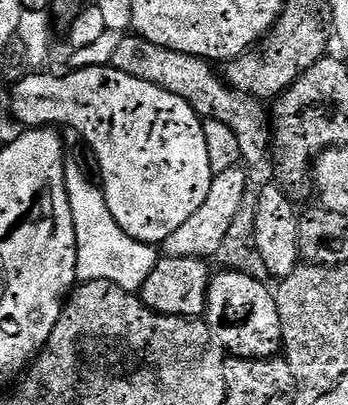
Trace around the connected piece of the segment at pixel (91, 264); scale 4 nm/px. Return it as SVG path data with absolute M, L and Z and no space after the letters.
M71 160L65 164L65 187L75 224L78 279L81 282L107 280L124 290L140 291L147 276L151 276L155 268L159 257L158 247L127 236L127 232L119 228L115 216L111 216L107 208L104 189L96 182L89 182L87 176L83 176L83 172L79 172L79 168Z

